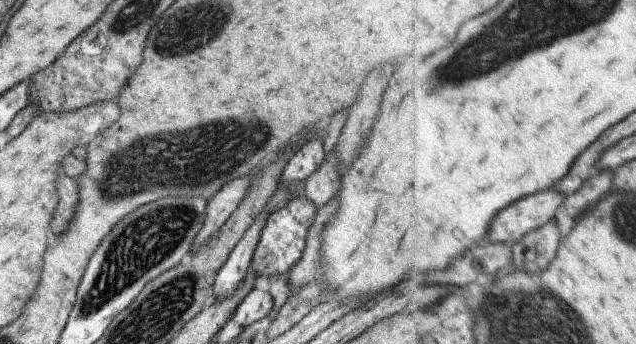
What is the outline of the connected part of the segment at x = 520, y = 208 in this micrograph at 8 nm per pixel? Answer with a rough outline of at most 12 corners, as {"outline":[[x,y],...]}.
{"outline":[[554,188],[498,211],[484,242],[511,247],[554,219]]}

